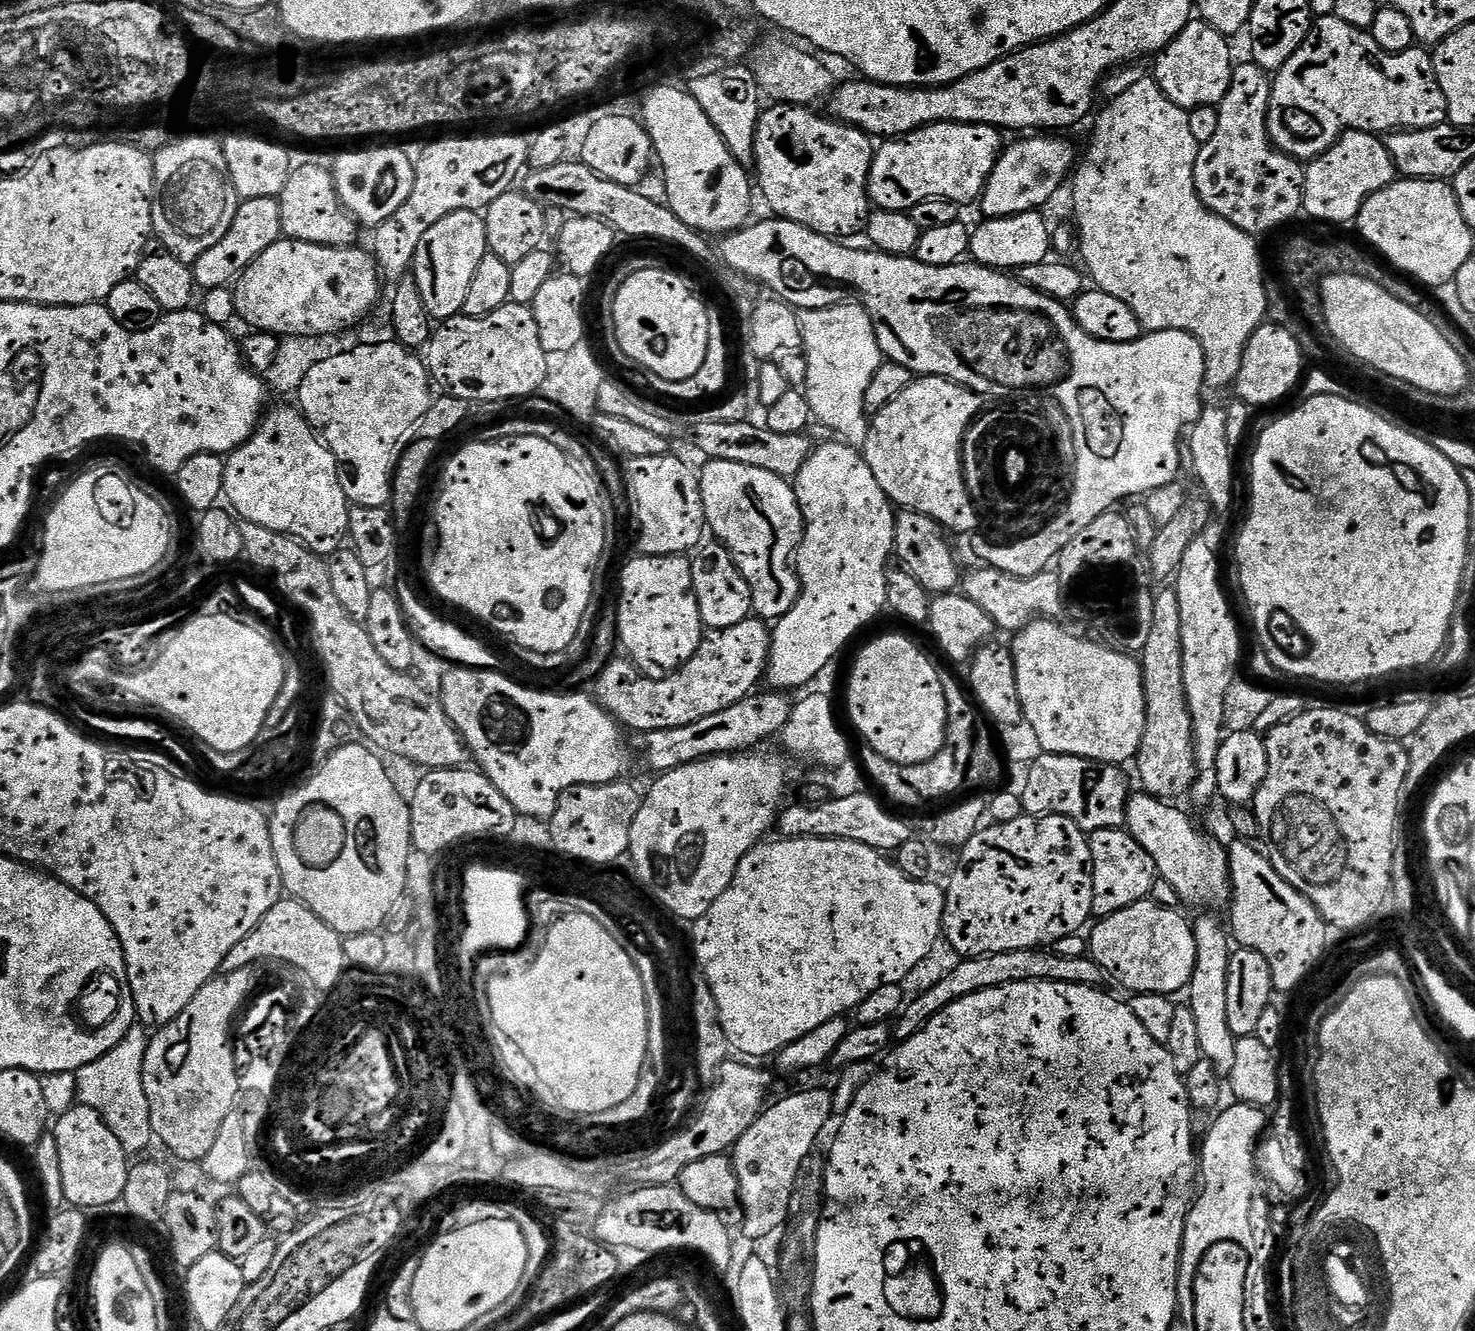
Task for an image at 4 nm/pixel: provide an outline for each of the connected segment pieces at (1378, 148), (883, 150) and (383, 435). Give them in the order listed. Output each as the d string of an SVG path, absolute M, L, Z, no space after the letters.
M1343 132L1321 156L1317 156L1304 169L1304 207L1316 220L1325 220L1328 224L1349 224L1355 221L1356 215L1362 210L1366 198L1370 198L1378 190L1390 186L1397 179L1398 173L1390 158L1387 143L1374 132Z
M927 124L917 132L906 136L889 139L875 149L872 157L872 169L868 179L868 199L876 208L898 210L911 213L914 206L923 200L942 198L961 206L975 205L984 194L984 187L1001 154L1001 129L990 124Z
M387 339L381 344L361 342L349 353L311 367L306 378L302 379L298 393L298 407L303 412L304 419L334 454L337 464L346 469L344 493L352 506L389 507L396 464L434 399L434 384L427 363L421 357L419 360L416 357L419 355L413 349L405 348L395 339Z

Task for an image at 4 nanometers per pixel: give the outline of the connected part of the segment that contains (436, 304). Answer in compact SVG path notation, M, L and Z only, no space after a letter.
M455 212L426 230L422 242L418 242L410 272L416 277L422 302L426 302L426 310L433 321L443 322L463 313L470 281L478 271L478 262L482 262L488 252L486 226L480 212Z

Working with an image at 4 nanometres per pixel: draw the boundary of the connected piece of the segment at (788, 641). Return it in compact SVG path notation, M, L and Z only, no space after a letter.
M833 442L821 443L819 446L813 447L806 466L802 466L802 470L794 478L794 487L796 489L796 497L800 503L800 509L804 515L804 537L800 539L800 546L794 557L796 575L800 578L800 596L794 602L792 609L781 620L775 621L774 627L771 629L772 652L768 656L766 680L767 683L772 683L769 685L776 690L800 688L803 684L810 683L880 611L885 611L888 602L886 598L886 578L888 577L890 561L893 559L896 547L897 513L894 511L894 505L882 490L882 486L878 486L878 478L874 478L874 470L870 470L870 466L864 461L863 455L853 448L851 444Z

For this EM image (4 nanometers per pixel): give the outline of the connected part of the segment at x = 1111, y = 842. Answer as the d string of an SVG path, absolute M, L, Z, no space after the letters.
M1124 828L1098 830L1088 836L1088 845L1092 855L1092 873L1094 874L1093 917L1103 918L1134 906L1139 900L1149 899L1152 887L1158 878L1154 858L1138 846L1138 842Z

